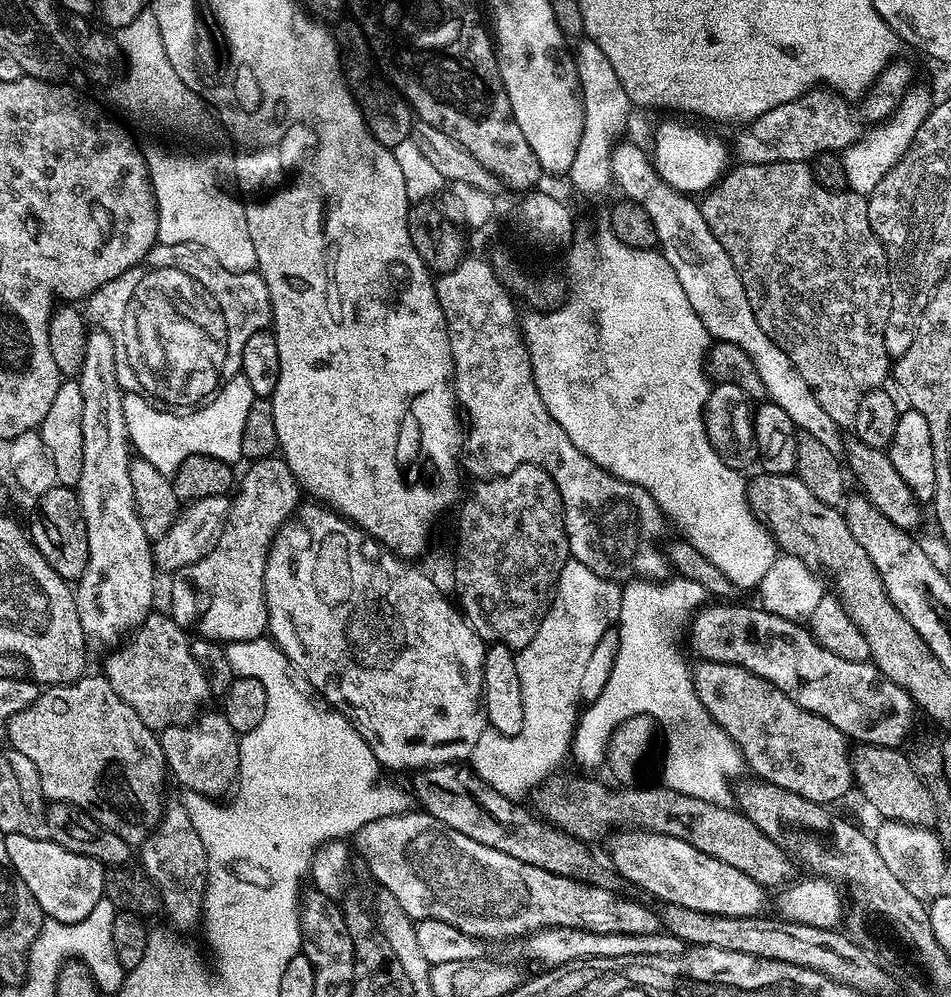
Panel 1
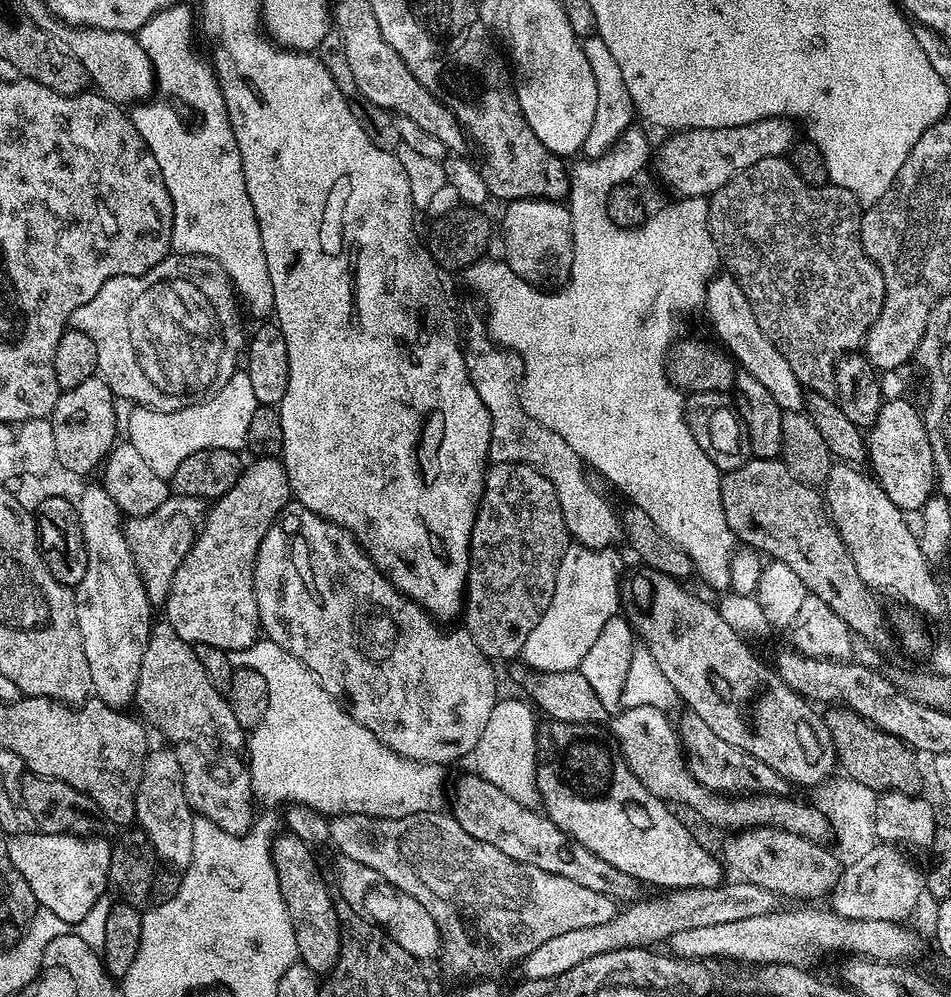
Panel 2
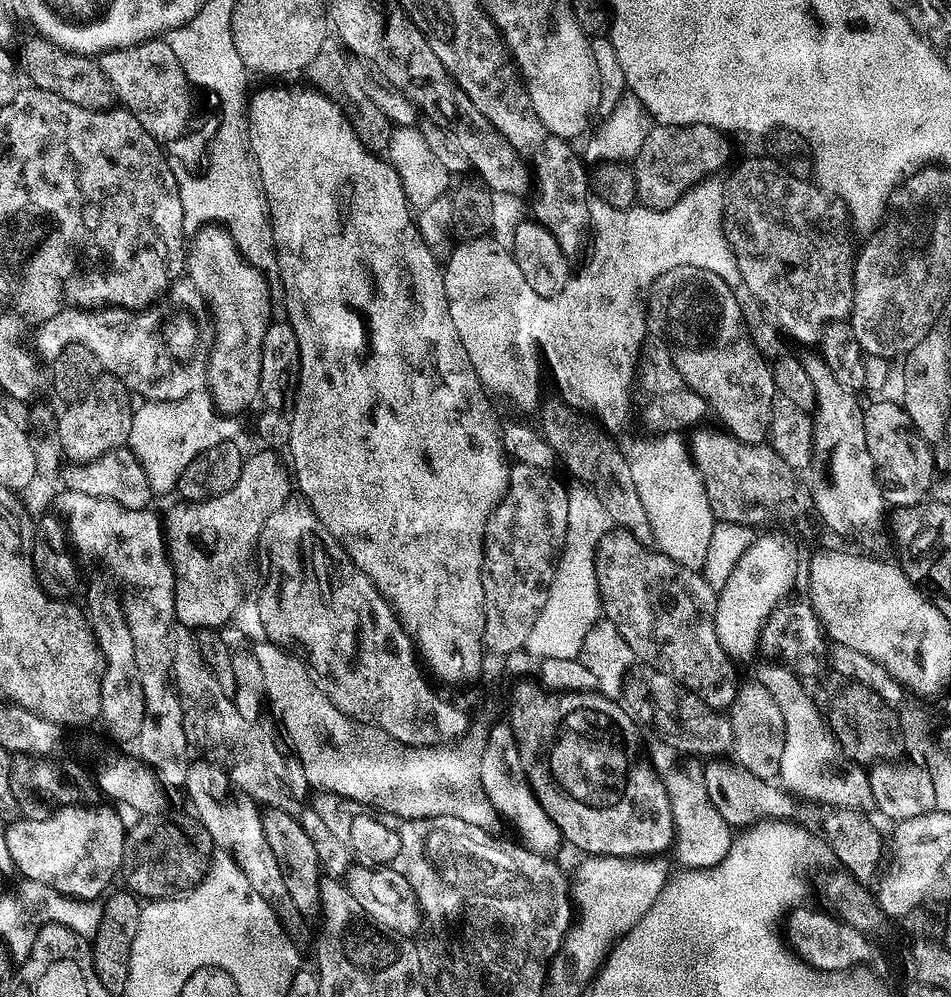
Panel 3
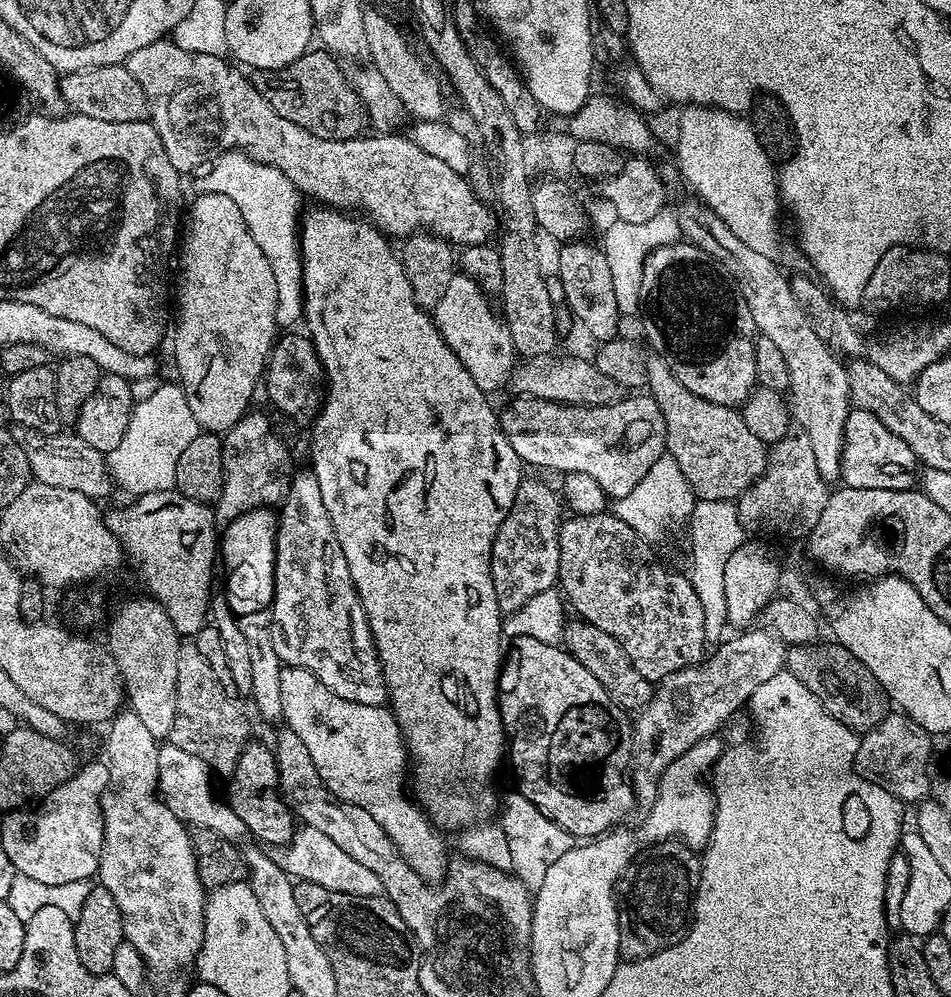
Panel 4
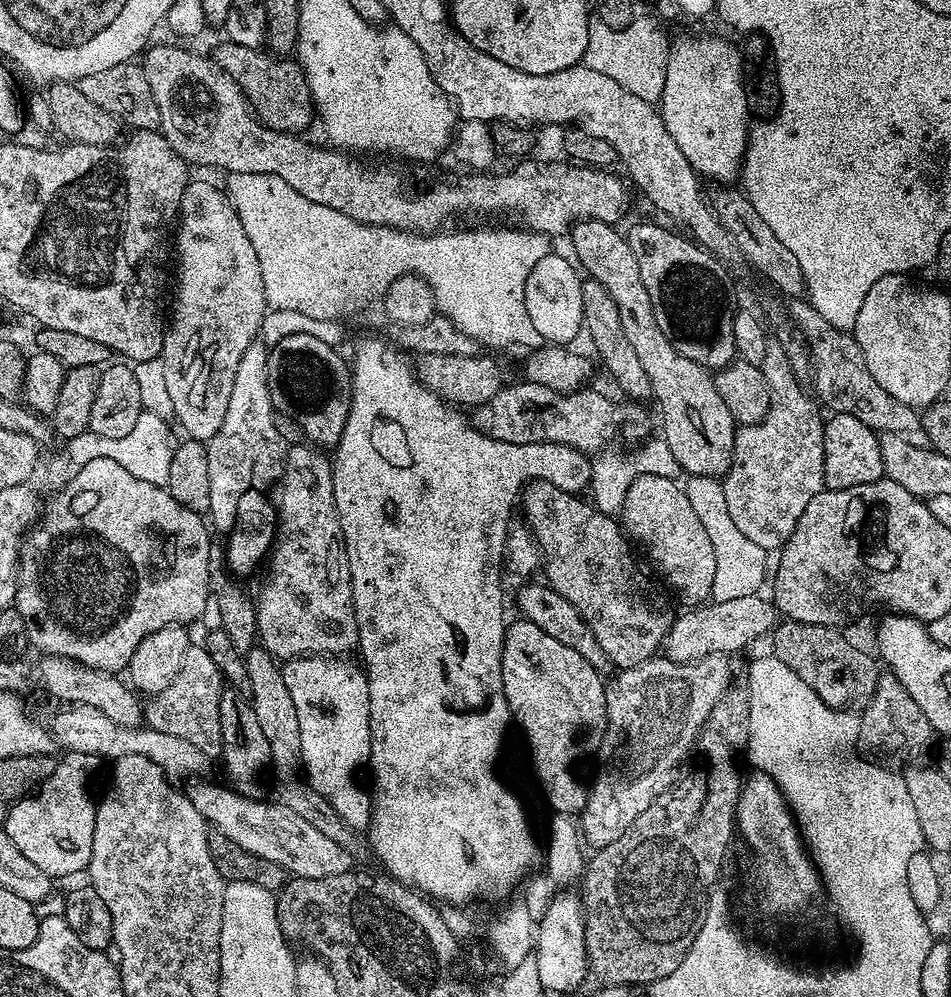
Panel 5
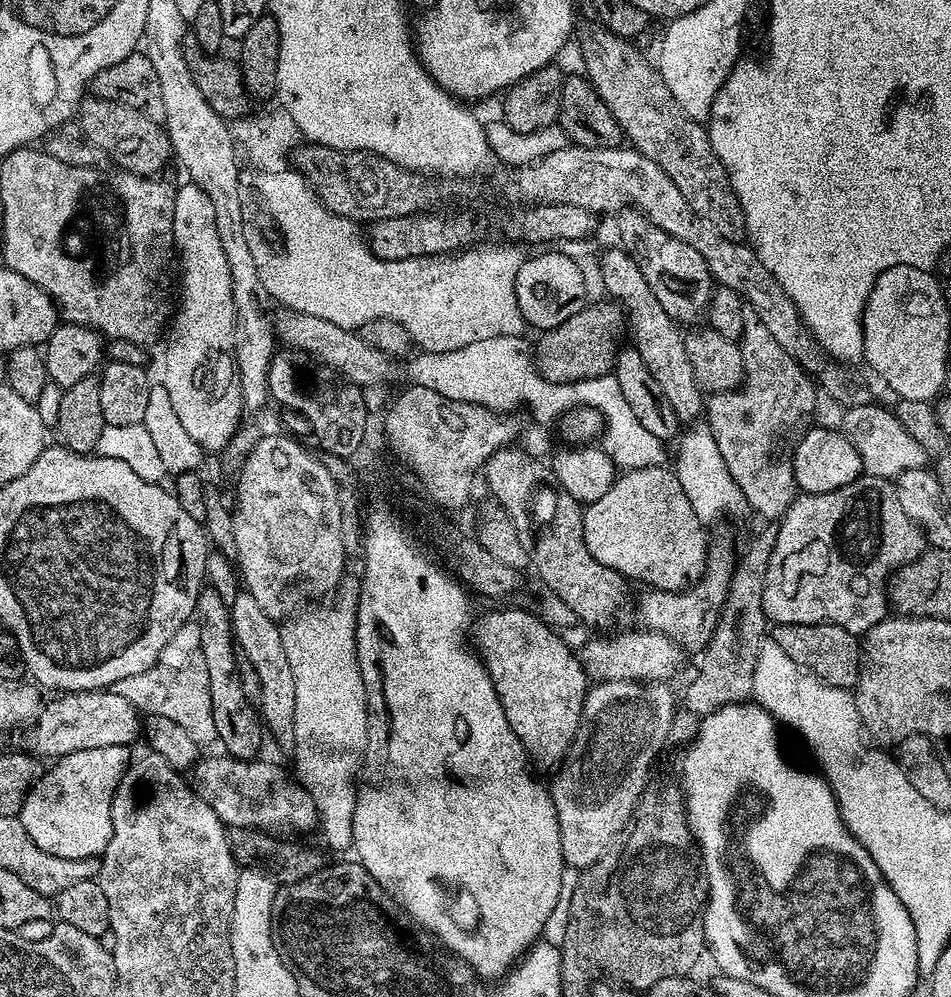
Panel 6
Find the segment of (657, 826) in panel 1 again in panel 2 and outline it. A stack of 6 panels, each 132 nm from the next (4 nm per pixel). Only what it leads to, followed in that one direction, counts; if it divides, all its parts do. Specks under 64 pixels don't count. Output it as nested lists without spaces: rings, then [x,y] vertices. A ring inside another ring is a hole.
[[[753,827],[729,835],[724,844],[722,860],[737,872],[745,884],[762,886],[777,898],[793,896],[796,902],[816,902],[819,896],[827,897],[840,881],[842,867],[833,849],[823,843],[808,840],[786,829]]]

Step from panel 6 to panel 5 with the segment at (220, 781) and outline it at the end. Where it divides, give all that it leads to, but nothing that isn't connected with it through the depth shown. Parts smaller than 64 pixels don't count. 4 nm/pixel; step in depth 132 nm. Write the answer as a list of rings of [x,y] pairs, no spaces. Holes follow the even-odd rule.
[[[68,704],[61,708],[64,709],[52,716],[50,731],[53,741],[59,747],[61,744],[64,752],[94,754],[108,762],[121,760],[123,756],[130,754],[138,754],[142,758],[150,758],[150,762],[154,762],[154,766],[163,770],[173,782],[203,777],[210,764],[210,757],[202,754],[198,746],[186,742],[186,738],[178,738],[174,734],[162,734],[162,730],[154,730],[147,726],[138,728],[118,726],[118,722],[110,722],[110,718],[106,718],[102,710],[94,710],[94,706]]]

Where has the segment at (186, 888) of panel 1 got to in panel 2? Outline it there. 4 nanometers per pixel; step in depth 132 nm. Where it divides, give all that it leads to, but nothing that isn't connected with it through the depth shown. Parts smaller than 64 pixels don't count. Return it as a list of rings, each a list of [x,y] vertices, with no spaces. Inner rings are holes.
[[[149,747],[144,763],[144,777],[136,795],[135,823],[147,847],[156,853],[161,862],[176,870],[186,870],[194,858],[194,813],[186,798],[182,766],[178,766],[176,748],[168,747]]]

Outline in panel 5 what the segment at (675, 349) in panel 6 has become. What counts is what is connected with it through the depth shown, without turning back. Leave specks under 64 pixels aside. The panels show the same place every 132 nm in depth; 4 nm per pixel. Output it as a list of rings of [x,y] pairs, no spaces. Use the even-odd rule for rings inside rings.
[[[577,220],[570,229],[572,236],[572,248],[576,251],[575,259],[579,267],[591,279],[598,281],[602,286],[606,286],[606,294],[610,294],[614,306],[618,306],[618,318],[622,322],[622,330],[626,334],[626,342],[638,354],[642,361],[642,367],[646,369],[646,378],[650,378],[652,396],[656,404],[660,407],[660,416],[664,419],[664,432],[662,439],[666,446],[670,446],[670,454],[678,458],[678,466],[687,473],[688,476],[715,476],[723,477],[732,465],[732,447],[736,437],[737,422],[726,410],[726,402],[722,394],[718,394],[713,373],[707,368],[703,368],[698,362],[690,362],[690,358],[682,358],[678,350],[670,342],[666,334],[658,326],[658,318],[654,314],[654,306],[650,302],[650,294],[646,294],[646,286],[642,282],[642,273],[638,271],[638,261],[634,259],[634,250],[630,250],[625,233],[615,232],[617,229],[613,225],[601,220]]]

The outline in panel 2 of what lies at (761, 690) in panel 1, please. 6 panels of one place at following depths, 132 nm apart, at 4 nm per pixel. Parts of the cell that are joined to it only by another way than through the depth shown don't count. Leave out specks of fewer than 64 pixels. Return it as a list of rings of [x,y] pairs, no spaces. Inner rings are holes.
[[[639,571],[623,577],[620,586],[623,615],[639,643],[648,648],[654,662],[658,662],[658,670],[666,674],[673,693],[688,703],[687,711],[698,714],[698,718],[702,718],[718,738],[730,742],[730,746],[738,746],[738,750],[754,754],[758,762],[766,762],[766,766],[789,785],[801,784],[810,790],[823,785],[838,768],[834,738],[823,715],[816,713],[812,709],[815,707],[803,696],[793,695],[792,700],[788,700],[790,689],[780,682],[766,685],[760,700],[764,708],[770,707],[772,700],[785,703],[784,716],[778,717],[776,724],[756,728],[750,717],[740,716],[740,711],[759,690],[760,680],[768,676],[759,658],[748,649],[749,641],[726,624],[715,603],[699,600],[684,589],[687,587],[681,581],[661,572]]]

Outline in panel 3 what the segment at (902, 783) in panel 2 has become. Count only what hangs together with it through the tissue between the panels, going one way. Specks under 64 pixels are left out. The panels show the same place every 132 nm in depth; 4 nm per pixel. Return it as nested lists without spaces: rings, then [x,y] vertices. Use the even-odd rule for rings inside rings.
[[[829,671],[827,675],[818,693],[818,705],[840,745],[841,753],[861,766],[872,766],[899,757],[896,755],[904,748],[906,733],[900,729],[900,717],[895,710],[882,702],[870,686],[862,686],[837,672]]]

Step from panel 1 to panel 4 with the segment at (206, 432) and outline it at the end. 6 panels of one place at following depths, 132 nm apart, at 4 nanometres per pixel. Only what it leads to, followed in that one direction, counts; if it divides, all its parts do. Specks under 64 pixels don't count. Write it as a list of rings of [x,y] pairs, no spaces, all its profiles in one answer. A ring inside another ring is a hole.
[[[161,383],[149,397],[133,403],[130,426],[126,426],[126,434],[122,434],[122,442],[118,442],[118,446],[114,446],[114,450],[107,453],[108,470],[112,474],[115,487],[125,488],[126,491],[132,492],[133,497],[151,492],[173,491],[178,458],[181,457],[182,450],[186,449],[186,446],[193,442],[195,436],[201,432],[201,426],[194,418],[194,413],[190,411],[190,406],[186,402],[186,394],[179,383]]]

